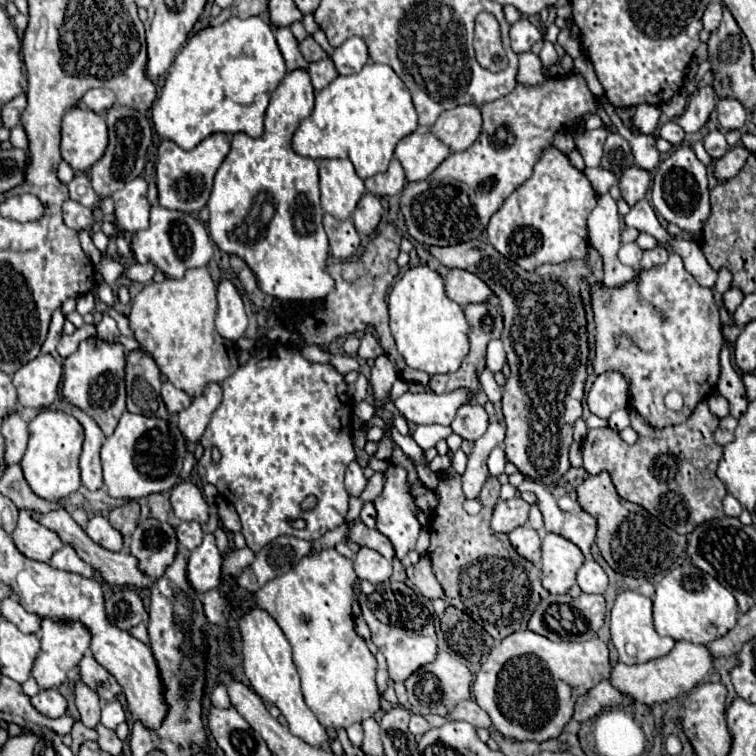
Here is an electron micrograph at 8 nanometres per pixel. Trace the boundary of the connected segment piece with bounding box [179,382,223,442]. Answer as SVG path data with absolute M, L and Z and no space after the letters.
M211 382L205 386L201 396L193 398L189 408L179 412L179 430L189 442L199 442L207 424L211 422L215 408L219 406L221 396L223 396L221 386L217 382Z

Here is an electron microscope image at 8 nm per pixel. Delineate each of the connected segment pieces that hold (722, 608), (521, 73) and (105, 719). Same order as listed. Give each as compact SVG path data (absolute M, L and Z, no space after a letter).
M681 564L679 568L671 570L657 586L653 598L653 622L655 622L655 630L661 636L671 636L677 642L685 640L693 644L709 644L711 640L725 636L737 624L737 602L735 596L731 596L731 592L723 588L713 576L695 568L693 564Z
M525 52L519 56L517 82L523 86L539 86L549 78L549 72L543 68L541 60L533 52Z
M113 700L113 702L107 702L101 710L101 722L105 728L109 730L115 730L121 722L125 722L125 712L123 712L123 706Z

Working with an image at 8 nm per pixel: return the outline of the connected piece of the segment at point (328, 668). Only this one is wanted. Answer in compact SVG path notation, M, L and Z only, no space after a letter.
M323 548L317 554L307 554L291 572L269 580L259 592L255 592L257 606L267 610L275 618L275 622L291 642L293 662L301 676L303 698L309 710L325 728L347 728L349 724L363 722L381 710L381 694L375 684L377 660L369 652L365 640L357 636L353 626L351 602L355 580L357 576L353 572L353 560L341 556L335 548Z

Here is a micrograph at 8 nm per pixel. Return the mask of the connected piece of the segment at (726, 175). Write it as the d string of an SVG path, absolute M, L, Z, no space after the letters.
M741 146L731 148L725 156L721 156L719 160L713 162L713 174L715 174L715 178L721 180L721 182L735 178L741 172L747 156L749 156L749 150L747 148L741 148Z

